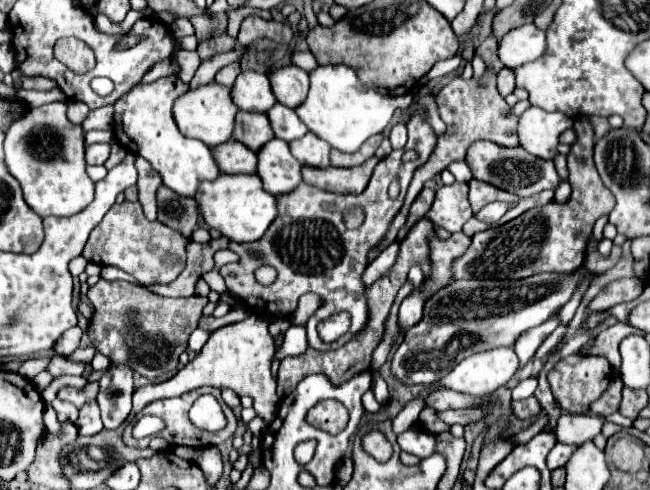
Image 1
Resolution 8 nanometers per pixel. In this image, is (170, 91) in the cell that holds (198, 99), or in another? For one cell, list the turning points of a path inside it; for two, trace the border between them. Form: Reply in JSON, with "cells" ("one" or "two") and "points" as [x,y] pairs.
{"cells":"two","points":[[189,90],[175,102],[173,116],[176,125],[182,135],[192,139],[199,139],[208,147],[213,148]]}

